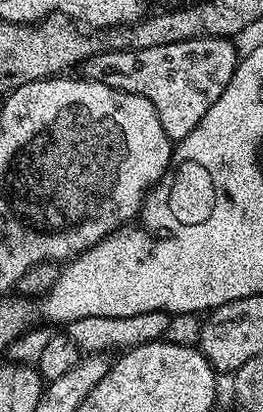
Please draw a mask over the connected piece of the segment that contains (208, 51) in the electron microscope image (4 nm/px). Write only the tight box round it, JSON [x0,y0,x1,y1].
[148,36,236,140]

